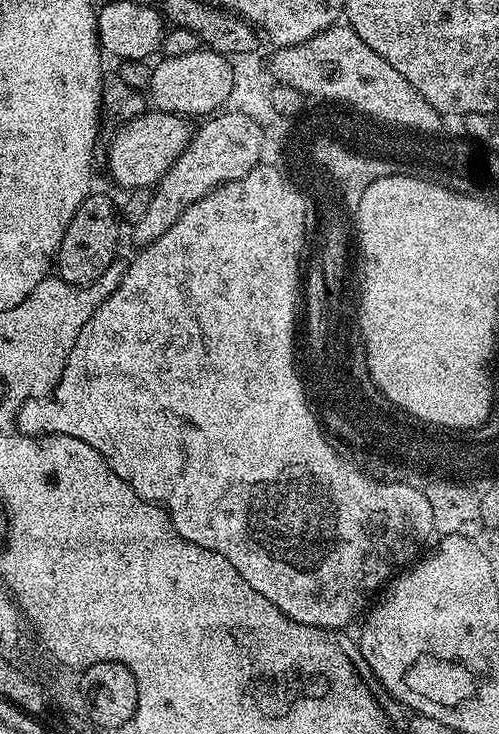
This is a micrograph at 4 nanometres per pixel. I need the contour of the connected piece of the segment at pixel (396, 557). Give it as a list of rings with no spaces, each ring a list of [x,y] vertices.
[[[264,167],[251,168],[242,178],[231,180],[228,184],[223,184],[210,194],[206,194],[198,202],[194,202],[194,206],[187,208],[182,214],[182,218],[178,218],[178,222],[174,222],[174,226],[170,226],[170,230],[166,230],[166,234],[162,234],[162,238],[158,238],[158,242],[143,245],[137,251],[140,253],[128,260],[128,269],[124,271],[122,282],[114,290],[114,294],[110,294],[110,298],[106,298],[106,302],[102,302],[102,306],[98,306],[98,310],[94,310],[90,322],[86,322],[86,326],[82,326],[82,334],[78,334],[78,338],[74,342],[74,350],[70,350],[70,358],[66,358],[65,370],[59,383],[56,384],[55,394],[62,403],[68,404],[68,408],[88,412],[88,420],[112,435],[112,440],[116,440],[117,451],[111,466],[118,474],[118,478],[122,478],[128,483],[149,504],[159,504],[172,519],[174,530],[178,530],[178,534],[182,534],[182,538],[186,538],[186,542],[194,542],[194,546],[206,546],[206,550],[214,550],[214,554],[222,554],[222,558],[226,558],[226,562],[230,562],[230,566],[234,566],[234,570],[238,570],[238,574],[242,574],[242,578],[246,582],[250,582],[250,586],[254,586],[254,590],[258,590],[258,594],[262,594],[262,598],[266,598],[266,602],[274,602],[274,606],[278,606],[278,610],[282,610],[282,614],[294,618],[294,622],[333,630],[332,628],[344,628],[348,623],[353,623],[356,618],[355,608],[360,607],[360,604],[364,602],[364,596],[368,596],[369,591],[380,584],[380,580],[384,580],[384,577],[388,576],[392,568],[395,568],[396,564],[400,562],[402,536],[414,536],[414,520],[432,520],[432,512],[428,512],[428,504],[424,504],[424,496],[416,496],[416,492],[412,492],[412,488],[376,488],[376,484],[368,484],[368,480],[364,480],[364,476],[356,476],[356,472],[352,472],[352,468],[344,468],[344,464],[340,464],[340,460],[336,460],[332,449],[328,448],[324,440],[321,439],[316,424],[313,424],[312,405],[307,396],[300,394],[305,385],[302,383],[302,376],[298,368],[296,372],[296,360],[292,357],[292,339],[296,336],[296,302],[298,306],[298,301],[302,296],[300,251],[304,248],[304,223],[308,220],[308,214],[310,218],[310,208],[306,203],[306,197],[284,172],[282,174],[276,168]]]

